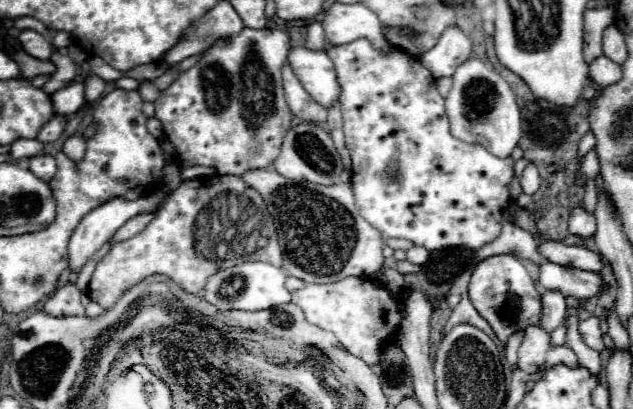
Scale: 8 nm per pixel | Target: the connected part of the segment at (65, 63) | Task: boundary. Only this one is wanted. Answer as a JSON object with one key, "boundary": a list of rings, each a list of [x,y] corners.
{"boundary":[[[58,51],[53,52],[51,62],[57,66],[57,70],[49,76],[49,90],[61,90],[65,86],[69,86],[77,74],[77,62],[73,62],[69,56],[63,56]]]}

